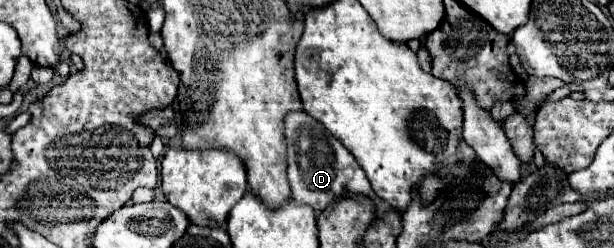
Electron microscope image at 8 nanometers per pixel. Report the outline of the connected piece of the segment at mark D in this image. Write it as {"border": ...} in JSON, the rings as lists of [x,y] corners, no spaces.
{"border":[[[292,111],[284,117],[286,125],[286,159],[288,159],[288,181],[294,199],[300,199],[300,203],[312,205],[316,211],[322,211],[330,203],[336,203],[342,197],[348,195],[368,195],[370,183],[362,167],[356,163],[354,155],[342,147],[336,137],[328,133],[326,141],[326,129],[318,129],[318,121],[310,117],[304,111]]]}

